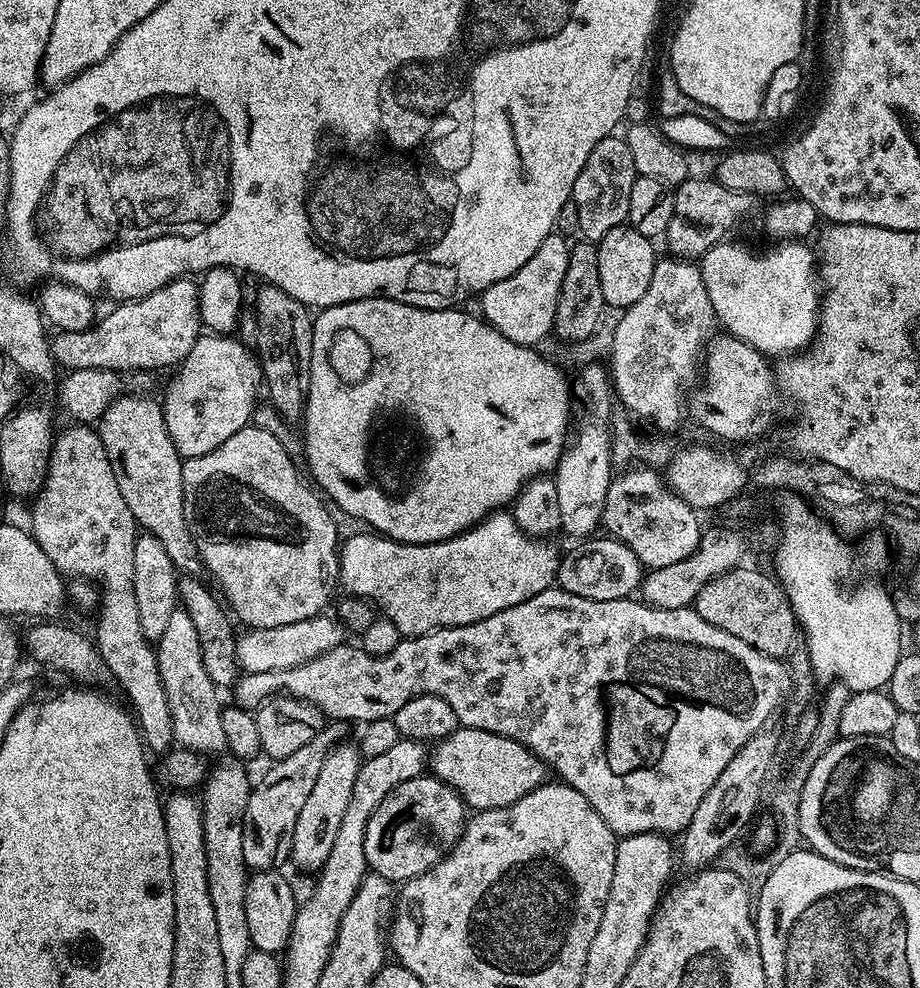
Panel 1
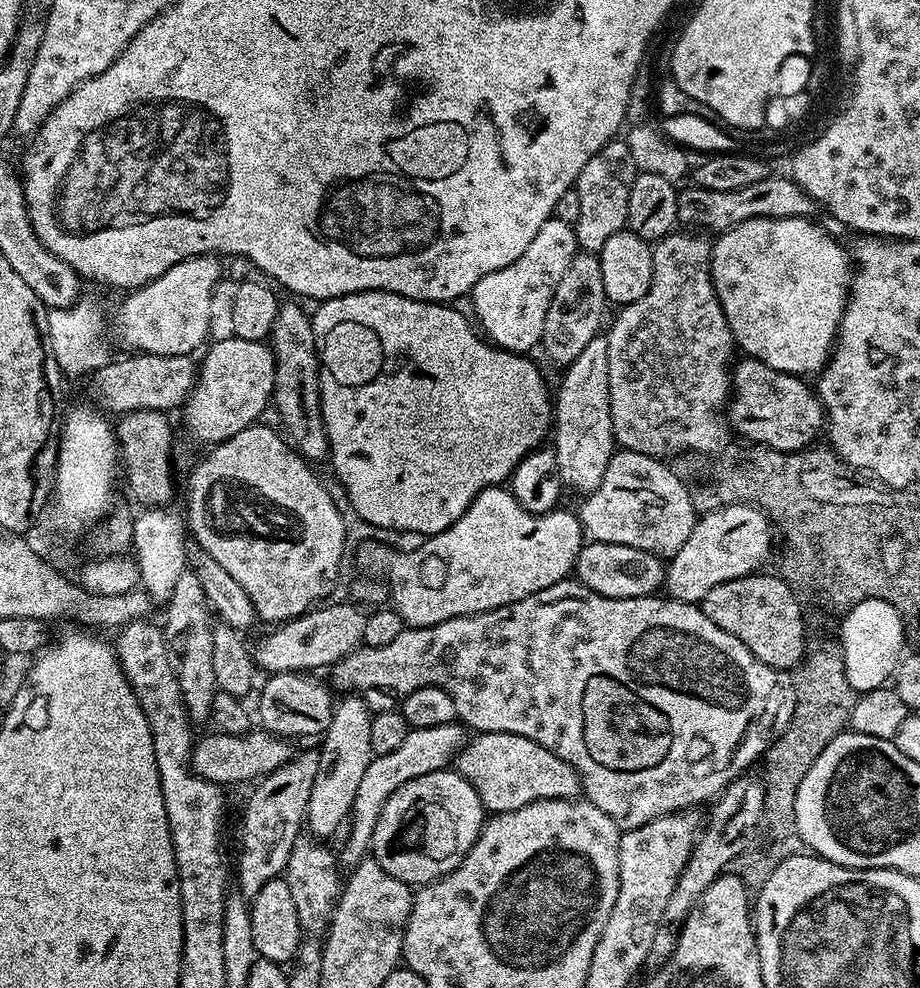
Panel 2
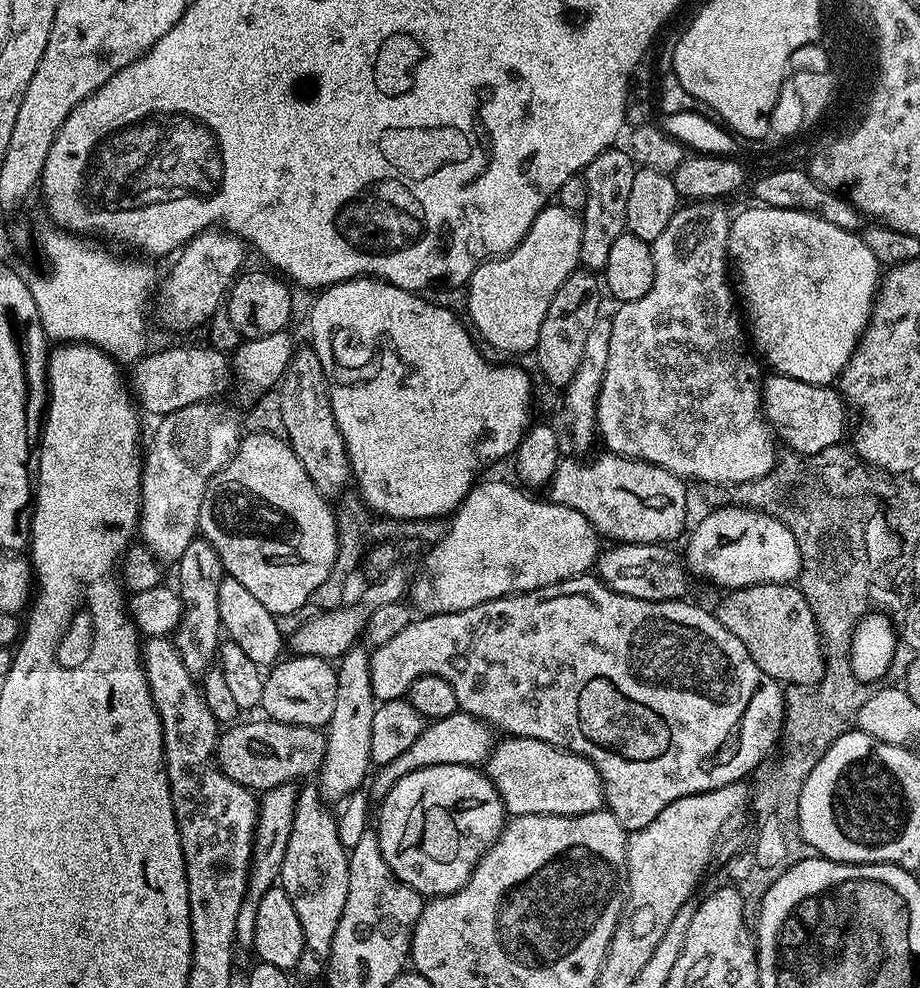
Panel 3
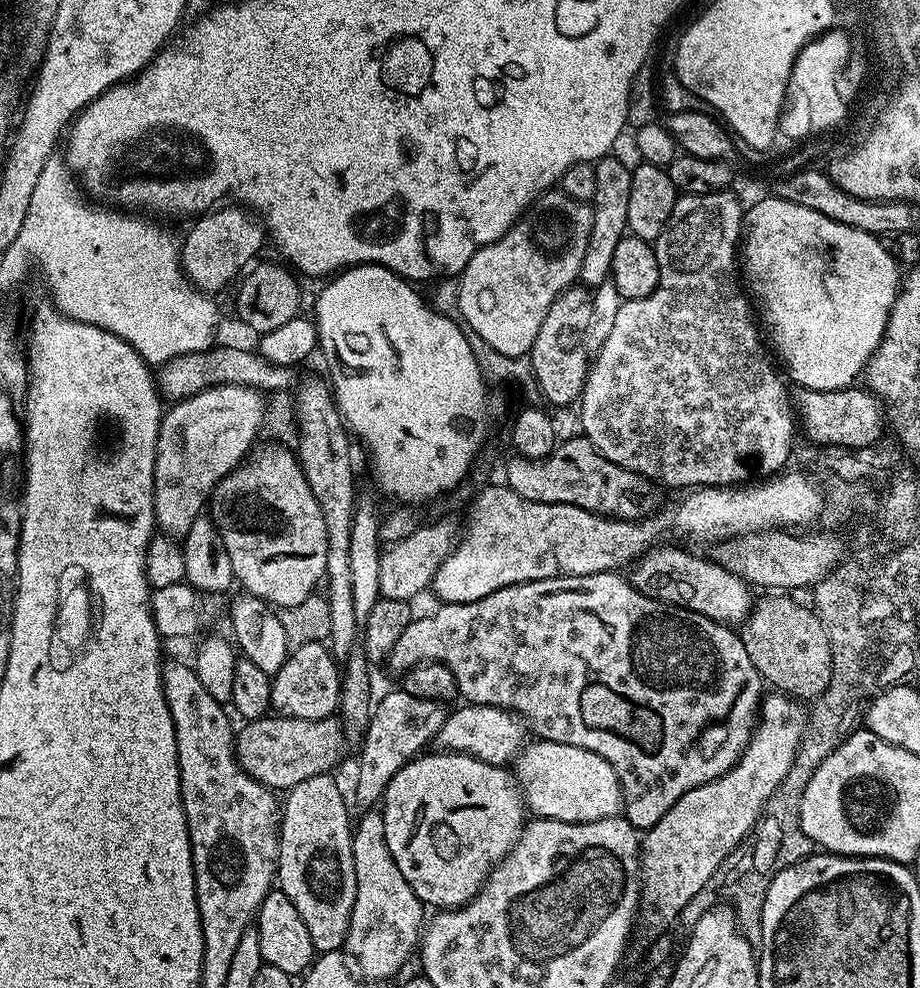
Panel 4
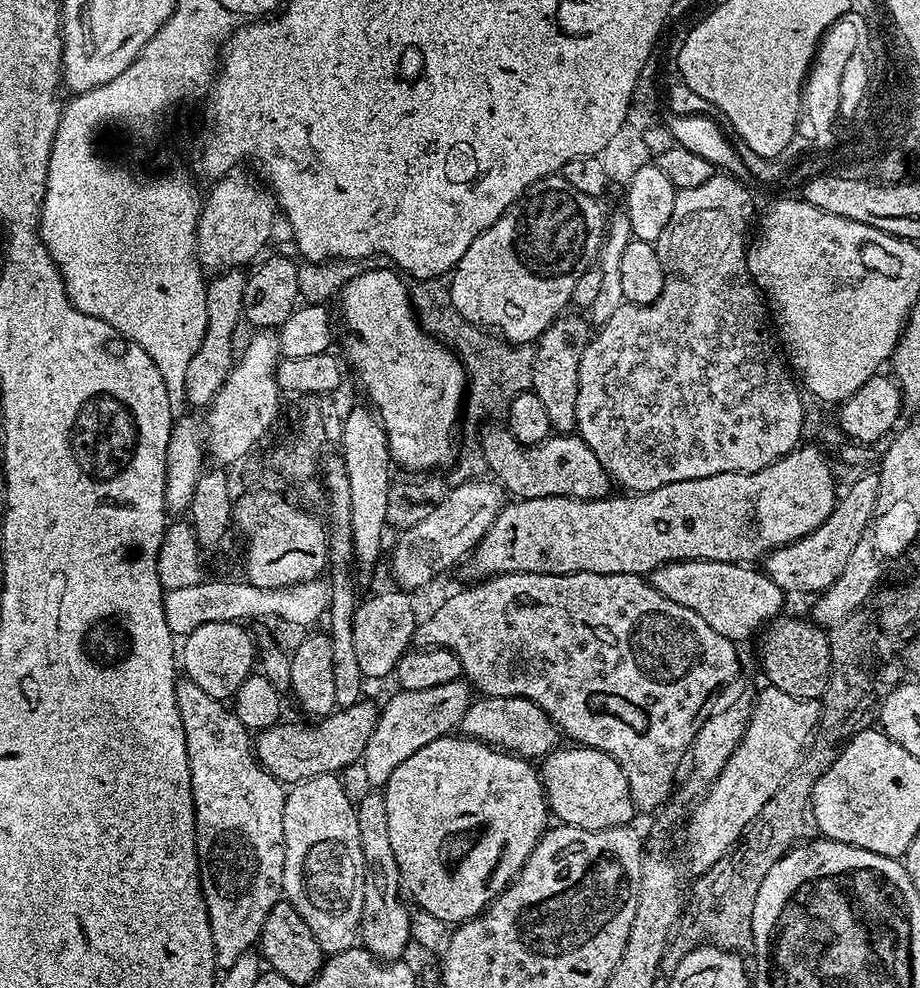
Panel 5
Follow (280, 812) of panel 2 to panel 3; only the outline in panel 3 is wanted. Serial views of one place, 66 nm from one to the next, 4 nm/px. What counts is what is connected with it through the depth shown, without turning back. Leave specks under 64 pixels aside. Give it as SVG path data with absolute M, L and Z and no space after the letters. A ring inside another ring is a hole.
M286 783L266 789L258 800L256 809L256 836L252 839L252 866L248 874L248 892L236 919L236 942L242 949L252 948L254 921L258 918L258 902L266 890L280 879L282 858L286 854L286 842L290 842L290 830L294 826L294 810L298 788L295 783Z

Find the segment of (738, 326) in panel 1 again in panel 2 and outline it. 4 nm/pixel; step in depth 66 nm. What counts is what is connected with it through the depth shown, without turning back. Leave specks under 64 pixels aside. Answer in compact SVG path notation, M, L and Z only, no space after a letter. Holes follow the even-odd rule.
M763 216L762 218L750 218L746 222L738 222L738 226L728 228L719 233L711 241L712 259L708 261L712 271L712 281L714 290L718 294L718 302L726 314L726 322L732 331L732 338L737 349L744 351L745 357L760 360L766 366L770 366L779 372L791 372L794 376L803 377L804 372L819 373L824 365L828 363L828 358L832 354L832 349L836 343L836 334L840 331L840 319L844 317L844 305L848 299L850 291L850 277L854 271L853 261L850 259L850 252L847 247L843 248L830 233L818 225L812 224L811 219L799 216L798 218L782 218L775 220L773 216Z

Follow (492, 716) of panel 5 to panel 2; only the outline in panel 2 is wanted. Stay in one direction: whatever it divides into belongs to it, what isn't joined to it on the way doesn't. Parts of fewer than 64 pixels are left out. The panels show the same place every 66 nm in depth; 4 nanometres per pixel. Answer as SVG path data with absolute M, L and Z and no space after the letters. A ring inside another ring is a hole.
M453 722L446 726L428 726L426 728L408 728L402 742L389 753L373 755L362 782L355 791L350 823L347 825L348 837L344 840L344 849L338 852L341 865L355 866L369 855L372 847L372 831L378 822L378 814L382 814L382 806L406 782L418 778L422 774L443 772L455 761L455 758L466 743L465 725Z

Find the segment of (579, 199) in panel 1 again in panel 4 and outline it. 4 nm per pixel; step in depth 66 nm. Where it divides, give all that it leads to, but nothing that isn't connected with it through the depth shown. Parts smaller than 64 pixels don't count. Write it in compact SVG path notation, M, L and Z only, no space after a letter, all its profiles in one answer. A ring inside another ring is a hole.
M612 154L597 160L594 164L594 198L592 206L592 229L590 242L586 242L586 258L582 258L579 283L589 290L595 290L600 284L610 280L612 275L612 259L618 242L628 232L626 210L630 207L630 182L632 169L627 168Z

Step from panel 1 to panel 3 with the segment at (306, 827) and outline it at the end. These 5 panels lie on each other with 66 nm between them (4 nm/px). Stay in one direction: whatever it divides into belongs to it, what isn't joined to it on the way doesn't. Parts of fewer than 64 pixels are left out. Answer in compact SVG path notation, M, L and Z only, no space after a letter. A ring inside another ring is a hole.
M358 642L339 659L338 674L334 676L334 687L330 702L331 720L326 726L326 748L323 762L318 771L318 787L325 801L343 801L349 794L355 793L364 780L368 768L372 766L370 758L370 739L372 719L378 701L373 694L370 682L369 649Z

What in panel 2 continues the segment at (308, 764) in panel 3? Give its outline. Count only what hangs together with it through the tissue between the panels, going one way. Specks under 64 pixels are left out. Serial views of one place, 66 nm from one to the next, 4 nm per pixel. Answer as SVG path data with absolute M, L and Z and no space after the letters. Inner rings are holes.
M254 728L242 735L222 735L210 732L206 738L195 741L189 767L196 776L214 784L227 786L248 780L258 780L292 759L294 749L285 737L276 736L261 728Z

